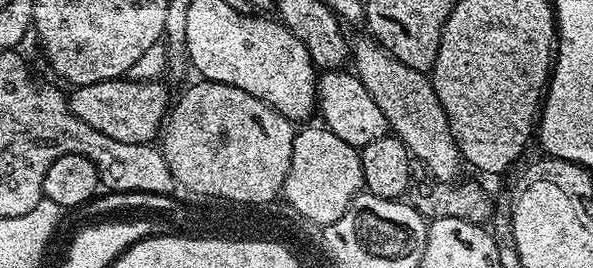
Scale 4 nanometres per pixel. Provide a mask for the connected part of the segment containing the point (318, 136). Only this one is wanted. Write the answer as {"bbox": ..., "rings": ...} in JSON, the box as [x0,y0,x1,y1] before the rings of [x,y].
{"bbox":[283,126,364,228],"rings":[[[311,126],[302,127],[305,129],[302,130],[301,128],[295,135],[293,142],[293,154],[291,155],[290,158],[289,174],[286,175],[283,196],[284,199],[286,200],[286,203],[291,205],[294,210],[299,212],[299,214],[303,215],[303,217],[309,219],[318,226],[324,228],[327,227],[328,224],[332,224],[333,222],[341,218],[341,215],[344,214],[345,210],[348,209],[348,206],[350,206],[352,201],[355,200],[355,197],[358,196],[359,193],[364,189],[363,187],[364,171],[361,170],[361,162],[358,149],[349,146],[347,142],[342,141],[341,138],[333,134],[325,126],[318,126],[319,128],[307,128],[307,127]]]}

